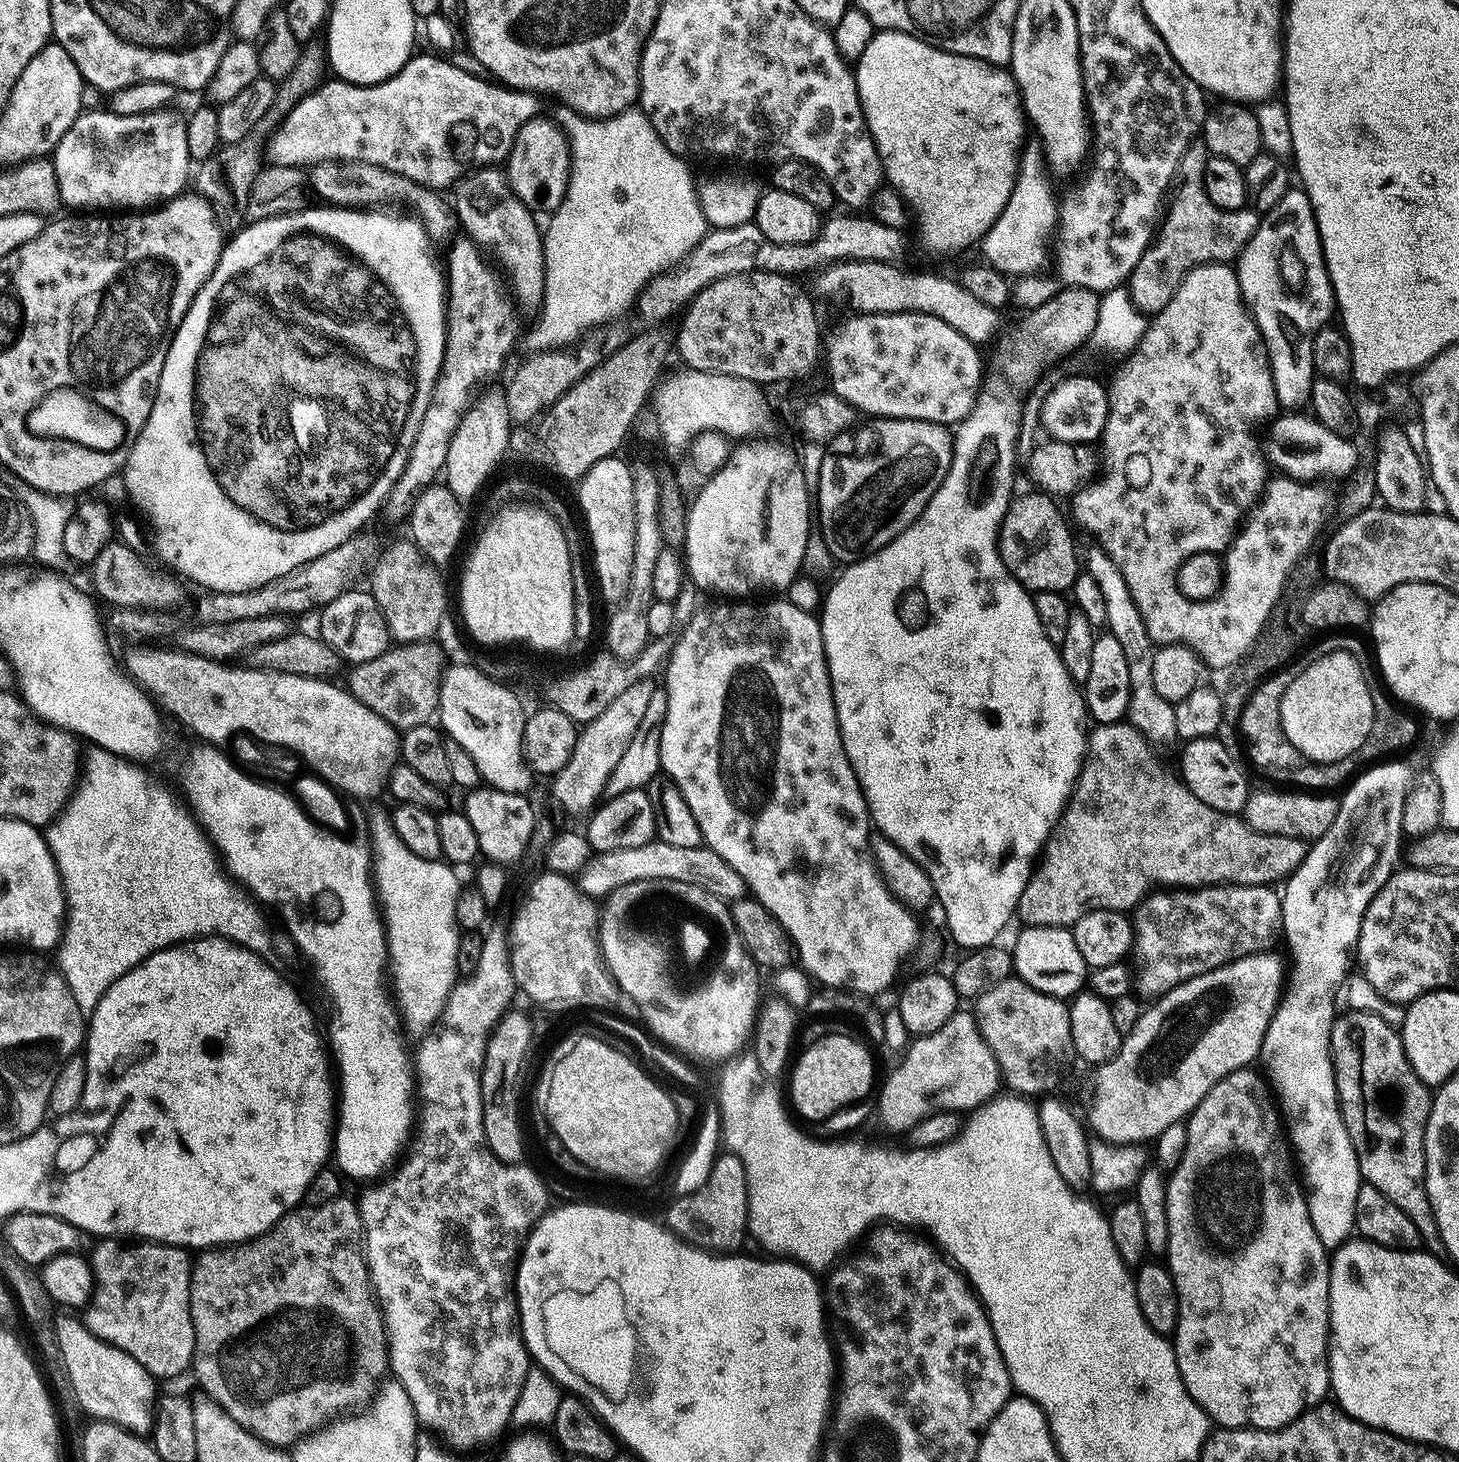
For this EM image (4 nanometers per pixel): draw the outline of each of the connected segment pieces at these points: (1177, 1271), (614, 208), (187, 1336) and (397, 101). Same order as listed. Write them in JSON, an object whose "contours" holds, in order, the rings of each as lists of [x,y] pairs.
{"contours":[[[[1251,1067],[1240,1068],[1236,1072],[1231,1072],[1228,1076],[1223,1076],[1221,1080],[1215,1081],[1204,1093],[1202,1102],[1198,1102],[1191,1109],[1190,1115],[1186,1120],[1188,1137],[1186,1138],[1186,1150],[1182,1158],[1171,1169],[1167,1177],[1168,1193],[1166,1194],[1166,1218],[1168,1219],[1168,1250],[1166,1253],[1166,1267],[1168,1273],[1172,1275],[1174,1290],[1178,1294],[1178,1322],[1174,1333],[1174,1347],[1176,1350],[1176,1361],[1182,1382],[1194,1402],[1207,1414],[1209,1421],[1215,1422],[1220,1428],[1284,1428],[1287,1424],[1293,1424],[1303,1412],[1316,1407],[1317,1404],[1325,1403],[1326,1397],[1330,1392],[1330,1381],[1328,1378],[1328,1337],[1330,1335],[1330,1325],[1328,1322],[1328,1311],[1330,1310],[1330,1252],[1318,1242],[1318,1234],[1314,1231],[1314,1226],[1310,1222],[1310,1210],[1308,1209],[1308,1197],[1302,1187],[1301,1177],[1298,1175],[1297,1165],[1294,1163],[1294,1153],[1290,1147],[1290,1141],[1286,1135],[1286,1129],[1282,1123],[1282,1117],[1274,1093],[1265,1077],[1259,1071],[1252,1072]]],[[[560,106],[560,109],[554,113],[554,119],[568,133],[572,146],[572,173],[568,179],[568,192],[562,198],[562,202],[555,212],[551,213],[549,220],[552,221],[549,222],[548,228],[546,224],[546,231],[542,236],[544,241],[544,290],[542,293],[544,305],[540,308],[540,317],[537,318],[536,325],[529,332],[527,329],[522,340],[522,344],[528,347],[527,351],[529,353],[571,345],[577,339],[575,336],[583,328],[596,328],[599,324],[604,324],[607,320],[622,315],[627,308],[629,311],[646,284],[649,284],[659,272],[667,272],[669,268],[679,264],[685,254],[690,250],[694,250],[694,246],[698,246],[698,242],[710,231],[710,225],[704,217],[700,205],[698,184],[692,181],[692,172],[688,169],[690,167],[689,161],[685,157],[674,155],[664,145],[662,138],[658,138],[650,118],[646,118],[646,114],[640,111],[639,107],[627,108],[625,112],[619,112],[613,116],[593,118],[581,116],[579,112],[567,106]]],[[[104,1238],[90,1255],[96,1290],[82,1319],[99,1340],[130,1354],[153,1378],[188,1372],[194,1354],[190,1318],[193,1257],[187,1248]]],[[[413,55],[411,60],[404,63],[402,70],[395,72],[389,80],[377,84],[347,84],[339,78],[321,83],[316,91],[304,96],[299,102],[298,111],[304,116],[304,124],[300,124],[300,136],[267,137],[267,163],[304,166],[321,160],[351,160],[370,164],[373,169],[383,170],[385,173],[405,176],[412,180],[408,182],[416,186],[445,190],[444,188],[451,189],[460,179],[460,167],[463,164],[492,166],[497,162],[507,161],[516,135],[528,120],[537,115],[537,97],[527,90],[493,82],[483,75],[475,76],[474,73],[451,64],[448,58],[436,56]]]]}

